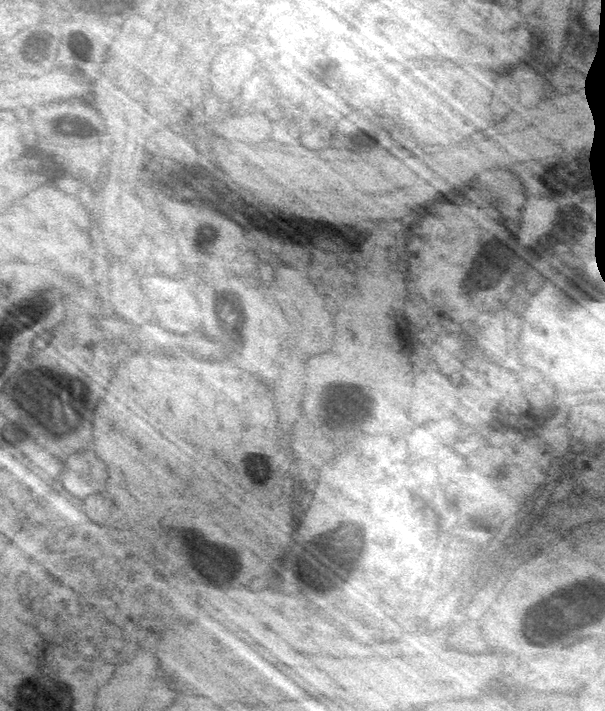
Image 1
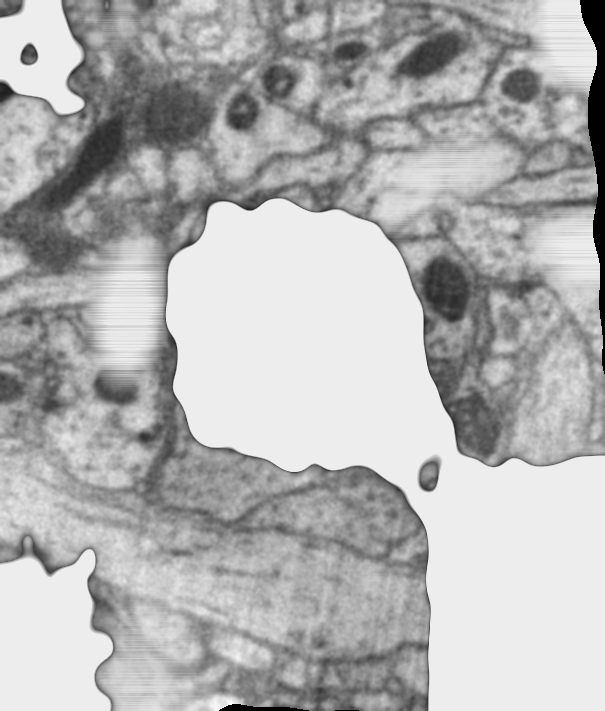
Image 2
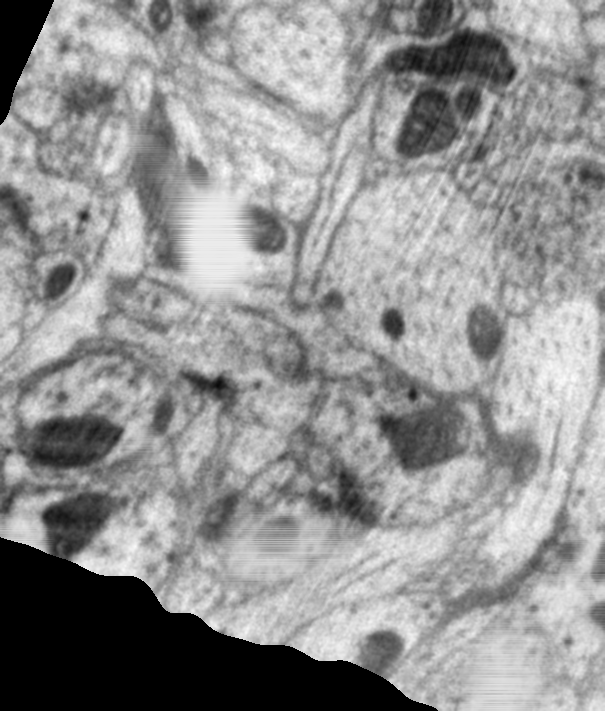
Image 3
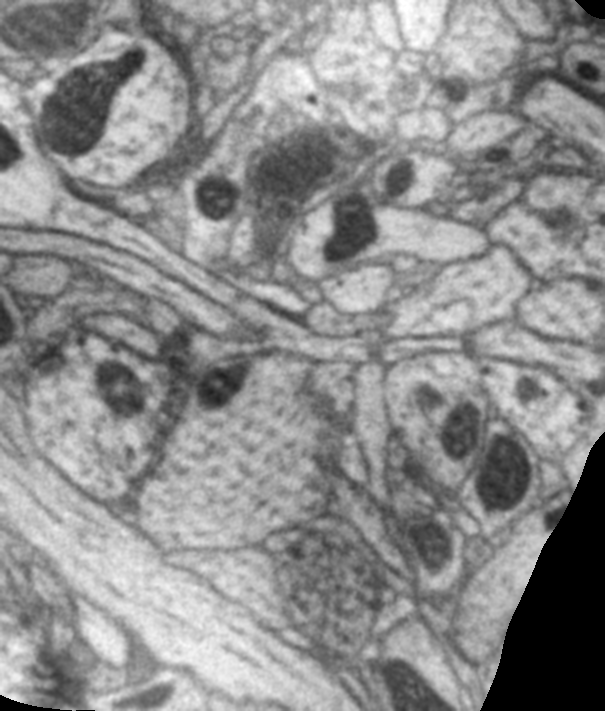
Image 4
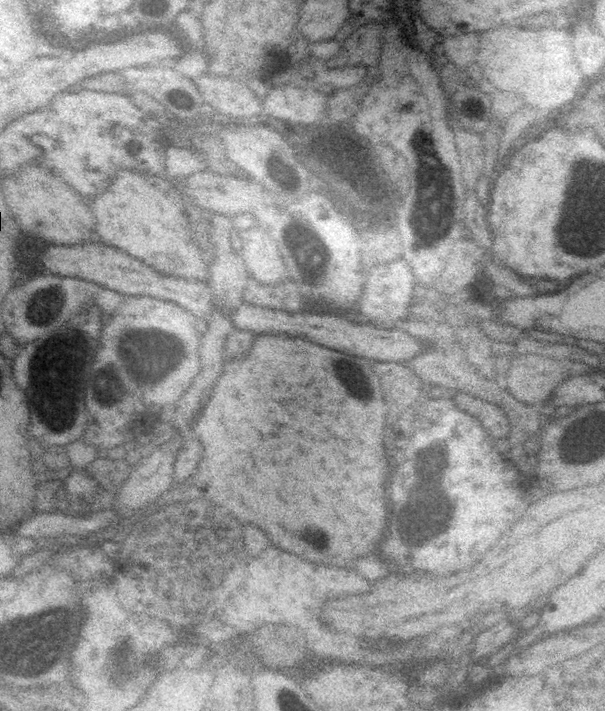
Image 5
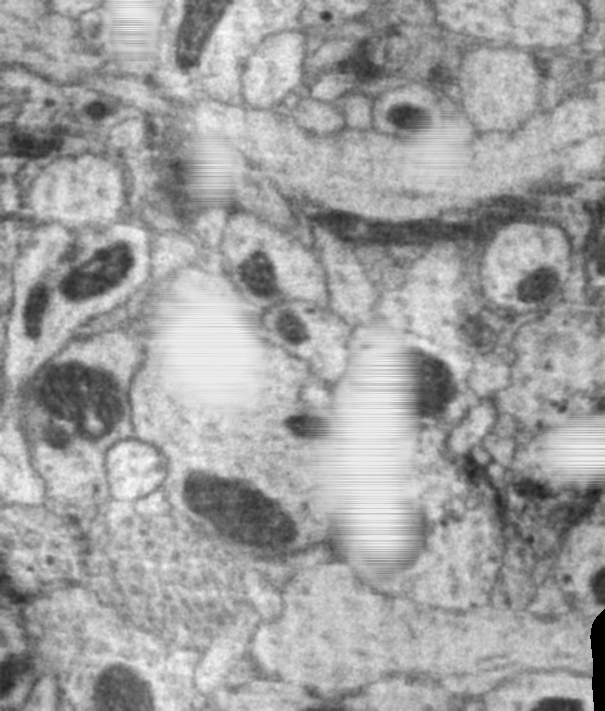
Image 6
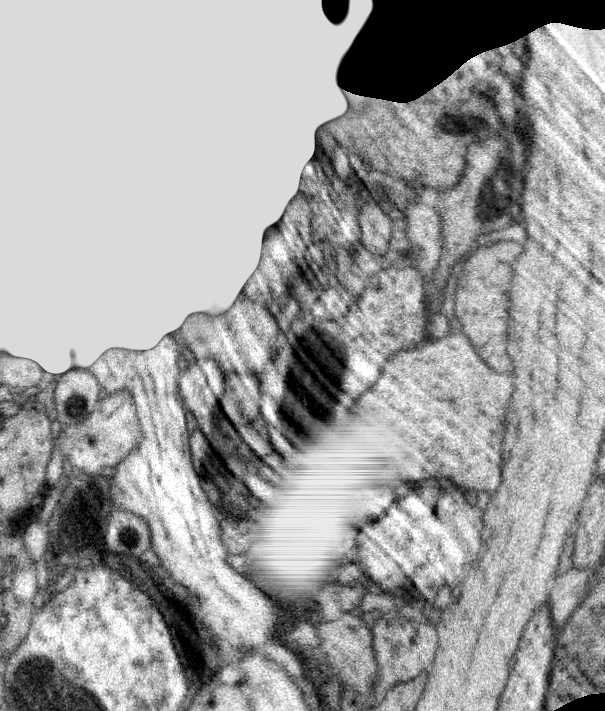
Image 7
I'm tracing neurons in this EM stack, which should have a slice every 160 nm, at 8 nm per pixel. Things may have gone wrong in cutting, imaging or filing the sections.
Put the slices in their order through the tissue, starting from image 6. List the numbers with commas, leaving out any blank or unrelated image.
6, 1, 3, 5, 4, 2, 7

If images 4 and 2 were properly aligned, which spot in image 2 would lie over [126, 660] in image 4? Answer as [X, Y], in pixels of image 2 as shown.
[221, 639]

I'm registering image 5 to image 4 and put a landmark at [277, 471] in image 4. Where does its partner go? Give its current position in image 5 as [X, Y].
[273, 466]

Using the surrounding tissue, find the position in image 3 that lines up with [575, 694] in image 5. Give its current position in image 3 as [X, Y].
[521, 645]

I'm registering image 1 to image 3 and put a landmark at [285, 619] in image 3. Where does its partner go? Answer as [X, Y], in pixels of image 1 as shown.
[565, 520]

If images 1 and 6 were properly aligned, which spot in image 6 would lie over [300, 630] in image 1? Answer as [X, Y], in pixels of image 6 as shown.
[384, 603]

